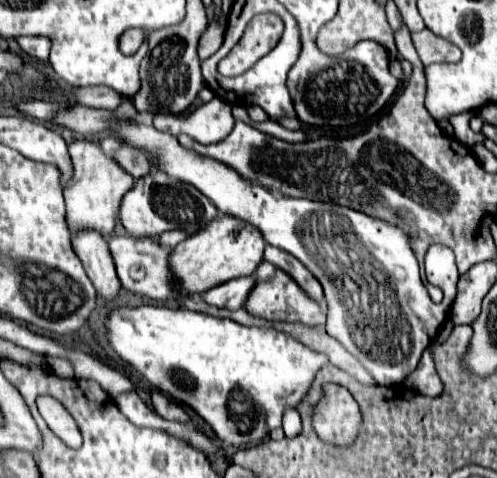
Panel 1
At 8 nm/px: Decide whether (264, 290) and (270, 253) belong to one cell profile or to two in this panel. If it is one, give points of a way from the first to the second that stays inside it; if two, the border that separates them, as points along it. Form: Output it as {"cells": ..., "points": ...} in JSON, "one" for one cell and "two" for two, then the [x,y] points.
{"cells":"two","points":[[264,261],[270,262],[273,266],[277,266],[277,268],[289,274],[313,300],[325,303]]}

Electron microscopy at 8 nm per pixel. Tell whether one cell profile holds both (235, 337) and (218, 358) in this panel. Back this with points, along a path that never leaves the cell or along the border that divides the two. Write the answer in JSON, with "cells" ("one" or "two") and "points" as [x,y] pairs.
{"cells":"one","points":[[227,348]]}

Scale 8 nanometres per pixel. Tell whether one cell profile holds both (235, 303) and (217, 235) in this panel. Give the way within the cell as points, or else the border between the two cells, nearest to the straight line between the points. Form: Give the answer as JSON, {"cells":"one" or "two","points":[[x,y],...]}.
{"cells":"two","points":[[200,297],[203,295],[203,292],[219,286],[223,282],[228,282],[233,280],[233,278],[255,275]]}

